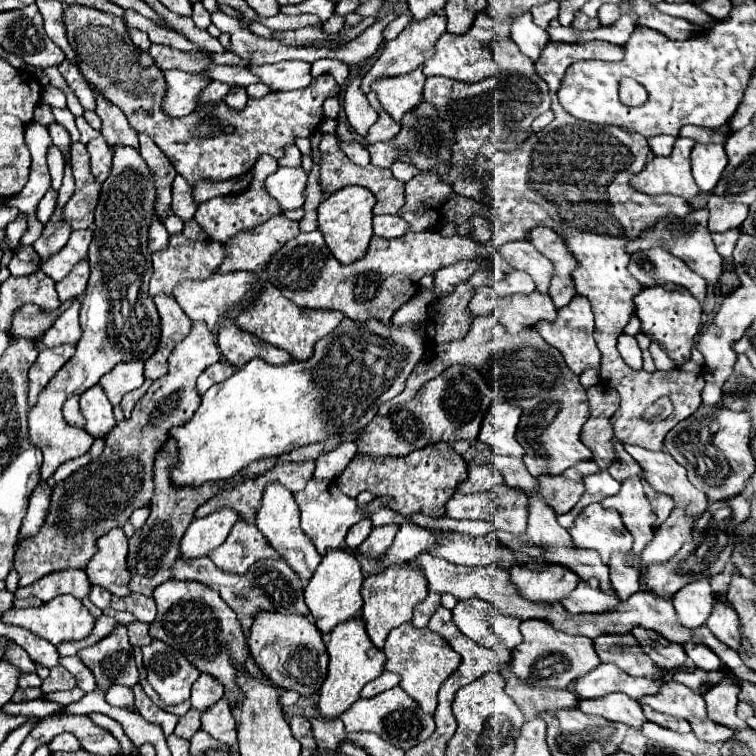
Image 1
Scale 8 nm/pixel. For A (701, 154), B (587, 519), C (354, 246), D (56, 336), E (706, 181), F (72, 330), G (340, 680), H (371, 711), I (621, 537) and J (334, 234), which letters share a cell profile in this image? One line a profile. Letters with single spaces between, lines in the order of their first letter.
A E
B I
C J
D F
G
H

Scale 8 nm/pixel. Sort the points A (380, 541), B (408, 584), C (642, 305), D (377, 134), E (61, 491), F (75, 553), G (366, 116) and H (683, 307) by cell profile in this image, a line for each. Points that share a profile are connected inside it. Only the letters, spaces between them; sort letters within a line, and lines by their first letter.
A
B
C H
D
E F
G

